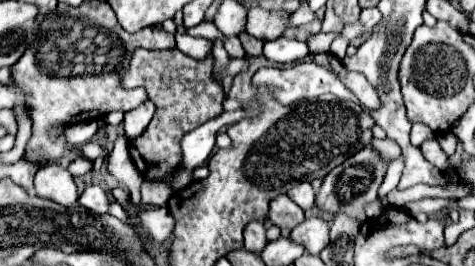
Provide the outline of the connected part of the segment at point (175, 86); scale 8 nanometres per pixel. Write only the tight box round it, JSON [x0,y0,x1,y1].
[122,49,224,179]

